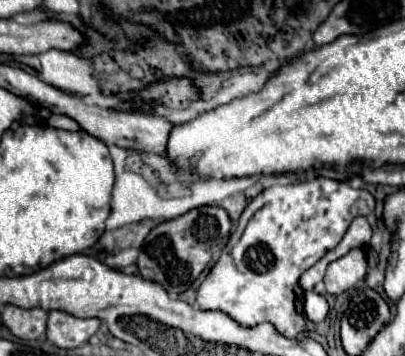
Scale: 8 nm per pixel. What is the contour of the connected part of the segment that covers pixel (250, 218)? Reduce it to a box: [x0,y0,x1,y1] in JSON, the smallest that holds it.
[197,178,375,338]

